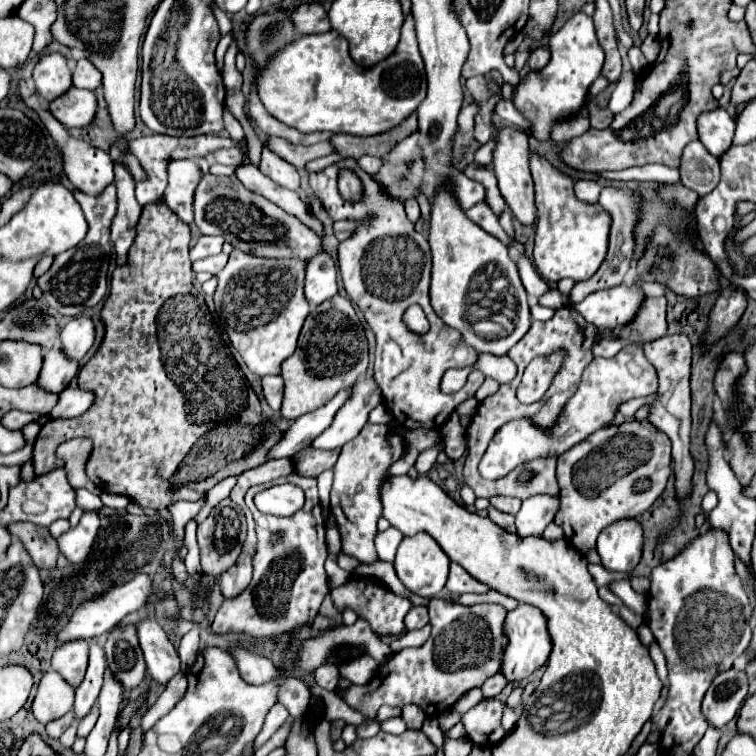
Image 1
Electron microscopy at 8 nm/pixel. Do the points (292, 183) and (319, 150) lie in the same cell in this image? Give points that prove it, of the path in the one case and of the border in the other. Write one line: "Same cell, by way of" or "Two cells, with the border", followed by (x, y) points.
Two cells, with the border (264, 145), (301, 171)

